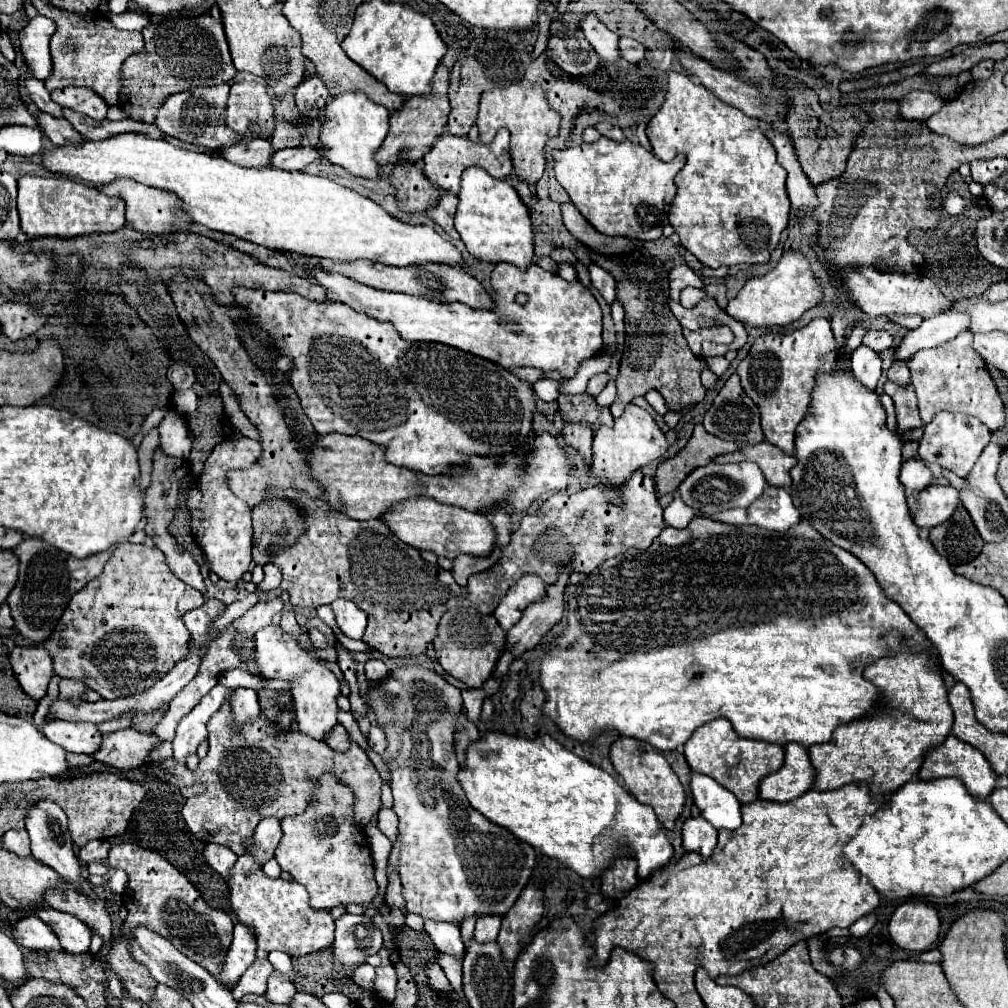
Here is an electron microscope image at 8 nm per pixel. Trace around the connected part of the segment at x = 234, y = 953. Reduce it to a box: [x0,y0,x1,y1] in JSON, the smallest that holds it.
[217,923,255,989]

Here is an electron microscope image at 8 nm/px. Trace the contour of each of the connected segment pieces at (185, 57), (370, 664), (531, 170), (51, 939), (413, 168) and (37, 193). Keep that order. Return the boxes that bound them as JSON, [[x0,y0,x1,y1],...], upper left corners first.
[[119,5,237,123],[365,659,389,685],[477,85,561,185],[13,915,61,951],[389,163,441,213],[17,177,125,237]]

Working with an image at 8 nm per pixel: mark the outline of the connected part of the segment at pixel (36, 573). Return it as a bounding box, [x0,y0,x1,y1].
[7,537,117,641]

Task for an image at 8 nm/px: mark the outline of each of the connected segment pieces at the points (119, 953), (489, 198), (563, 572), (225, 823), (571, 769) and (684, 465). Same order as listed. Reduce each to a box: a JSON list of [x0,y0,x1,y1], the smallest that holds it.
[[107,935,157,1005],[455,167,535,271],[507,565,571,655],[153,697,381,855],[457,731,673,879],[655,425,737,497]]

